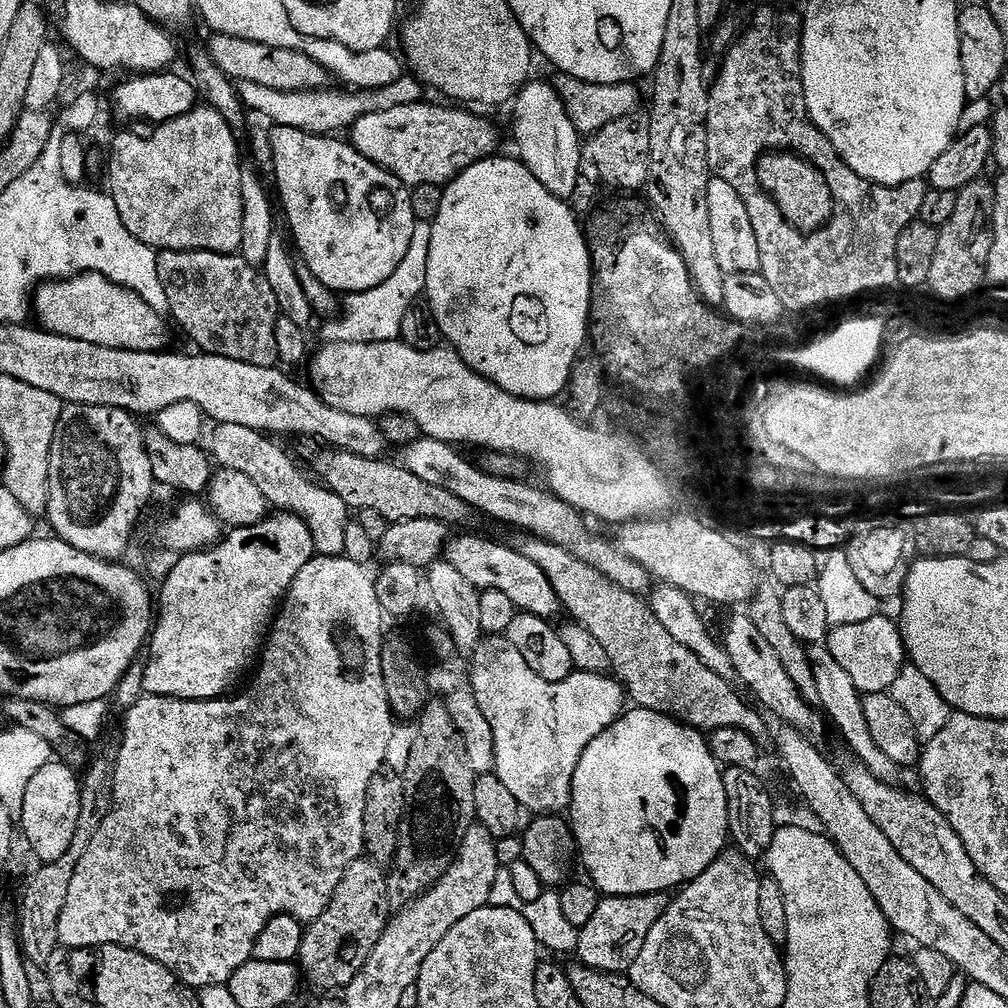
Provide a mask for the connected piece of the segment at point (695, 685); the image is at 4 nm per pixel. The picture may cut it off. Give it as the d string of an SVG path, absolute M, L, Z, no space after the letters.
M516 534L516 537L510 540L510 547L518 554L522 554L522 558L530 558L530 562L534 562L538 570L542 570L542 574L550 578L550 586L554 586L554 594L558 594L561 609L565 613L569 612L572 615L569 617L575 623L581 624L594 638L598 638L600 645L606 650L615 679L623 684L624 691L633 705L646 710L654 710L658 714L672 716L681 724L699 728L705 734L711 734L723 728L737 728L755 738L762 737L763 732L765 735L766 724L764 728L764 720L760 717L761 709L756 706L751 708L732 689L733 681L714 674L714 670L706 666L706 662L702 662L698 654L692 654L686 646L682 646L682 642L676 642L673 635L666 630L666 626L658 622L658 618L652 613L649 601L643 595L630 590L622 590L622 586L610 582L606 574L582 562L582 558L570 554L570 550L549 540L542 540L539 536Z

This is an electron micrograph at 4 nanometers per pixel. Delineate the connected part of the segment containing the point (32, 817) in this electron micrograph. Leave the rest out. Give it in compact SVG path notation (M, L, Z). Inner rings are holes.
M53 762L42 766L30 786L26 786L26 799L22 802L22 814L18 818L18 828L24 831L32 852L41 865L52 863L70 846L74 837L79 814L81 777L77 769L64 762Z

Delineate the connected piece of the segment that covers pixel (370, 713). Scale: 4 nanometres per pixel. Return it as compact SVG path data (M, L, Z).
M317 554L312 557L310 562L306 562L306 566L302 566L302 570L298 570L294 582L288 588L288 595L284 597L270 625L270 631L267 633L262 655L258 660L260 669L257 670L256 677L252 680L252 688L246 689L241 696L232 694L227 698L218 700L183 700L182 698L144 694L141 695L138 702L134 702L125 711L128 713L124 716L124 733L118 736L120 753L118 754L117 765L114 768L112 808L106 814L102 826L98 829L98 834L94 835L93 841L87 847L86 854L78 862L77 870L74 871L74 878L71 879L70 892L66 897L65 905L62 907L61 918L58 919L58 938L63 947L101 948L107 944L113 944L114 946L129 948L138 954L146 954L146 958L166 966L166 970L173 972L181 985L187 986L192 990L199 990L209 988L210 986L218 986L219 984L227 985L228 979L234 974L234 970L238 970L238 966L242 966L252 959L254 942L258 938L258 934L262 934L266 922L272 916L293 916L295 920L311 922L320 917L322 910L326 910L334 890L338 890L338 882L342 882L342 874L346 874L346 866L350 866L350 862L361 859L365 855L364 815L366 814L366 790L370 786L370 778L374 778L374 774L378 774L381 768L385 767L387 750L389 749L394 727L394 713L390 702L386 698L386 682L382 678L382 646L386 639L386 633L384 633L386 617L384 611L378 606L378 590L376 589L373 573L370 574L367 571L369 569L365 565L352 562L345 555L322 556Z

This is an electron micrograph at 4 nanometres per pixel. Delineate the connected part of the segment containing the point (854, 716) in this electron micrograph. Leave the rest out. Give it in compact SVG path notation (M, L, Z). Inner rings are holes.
M824 644L811 645L807 651L808 660L813 666L814 681L818 684L820 700L818 704L823 715L830 721L831 727L833 724L848 739L849 746L853 748L849 749L854 753L856 759L861 760L875 776L889 782L899 781L902 770L894 762L890 762L890 758L886 758L886 754L882 754L882 750L878 750L878 742L874 742L874 737L870 734L870 726L866 723L864 696L854 686L850 674L846 674L846 670L842 670L838 658L834 658L834 654L830 654L830 650Z

